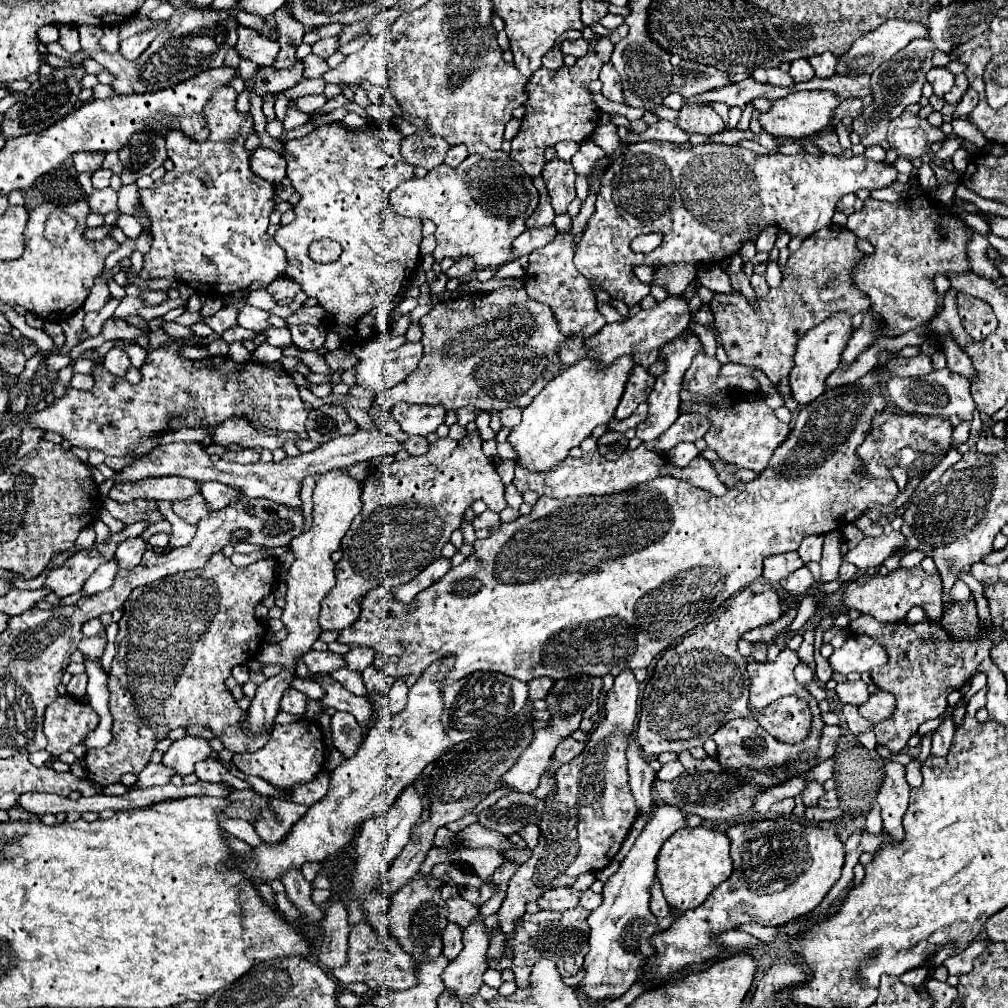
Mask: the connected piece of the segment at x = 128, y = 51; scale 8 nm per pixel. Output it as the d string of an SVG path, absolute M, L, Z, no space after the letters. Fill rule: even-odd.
M152 29L152 31L146 31L146 33L140 33L140 35L134 35L130 39L124 39L120 43L120 53L124 55L124 59L138 59L142 55L142 51L156 39L156 35L160 33L162 29Z

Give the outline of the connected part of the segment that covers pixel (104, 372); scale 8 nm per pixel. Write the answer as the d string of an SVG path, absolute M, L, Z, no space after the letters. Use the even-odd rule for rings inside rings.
M146 335L138 337L136 343L146 349L146 361L140 367L140 375L142 375L140 383L136 383L136 385L124 383L124 379L112 375L106 367L96 365L92 369L92 377L94 377L92 389L84 391L84 389L68 387L66 395L62 399L56 399L54 405L46 407L44 411L30 413L28 423L32 427L56 431L76 447L84 447L88 451L98 449L112 457L126 457L132 447L136 447L144 437L148 437L152 433L178 431L178 429L188 429L188 427L206 427L208 433L212 433L216 423L220 423L232 415L240 415L248 421L258 419L260 423L264 423L270 429L294 431L300 439L308 437L304 423L306 423L310 407L300 401L298 389L296 389L294 381L288 377L288 373L284 371L284 367L266 369L254 361L236 365L228 357L208 357L208 359L200 359L200 361L190 361L180 355L180 341L172 341L172 343L152 349Z

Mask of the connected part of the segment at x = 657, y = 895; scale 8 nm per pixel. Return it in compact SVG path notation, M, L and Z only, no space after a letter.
M654 883L654 885L652 885L650 909L652 909L652 913L654 913L656 917L668 917L668 915L672 915L672 909L670 909L670 905L666 903L666 899L664 899L662 889L660 889L660 885L658 885L658 883Z

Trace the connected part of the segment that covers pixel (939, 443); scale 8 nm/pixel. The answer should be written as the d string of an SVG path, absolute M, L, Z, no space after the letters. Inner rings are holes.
M878 413L872 421L872 431L858 449L858 455L866 461L866 471L872 477L890 477L890 467L898 465L900 449L912 447L914 451L944 453L950 449L952 425L942 417L924 417L924 415L896 415L896 413Z

